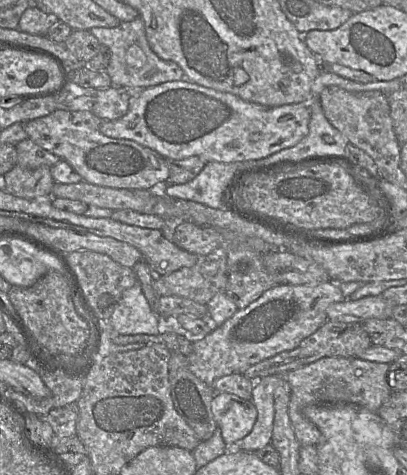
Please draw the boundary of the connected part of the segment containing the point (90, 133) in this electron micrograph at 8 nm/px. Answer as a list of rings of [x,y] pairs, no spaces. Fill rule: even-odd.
[[[59,108],[25,123],[25,131],[37,145],[65,160],[82,180],[91,184],[127,190],[157,190],[166,185],[168,161],[157,152],[132,140],[116,139],[100,132],[102,121],[92,111]]]

